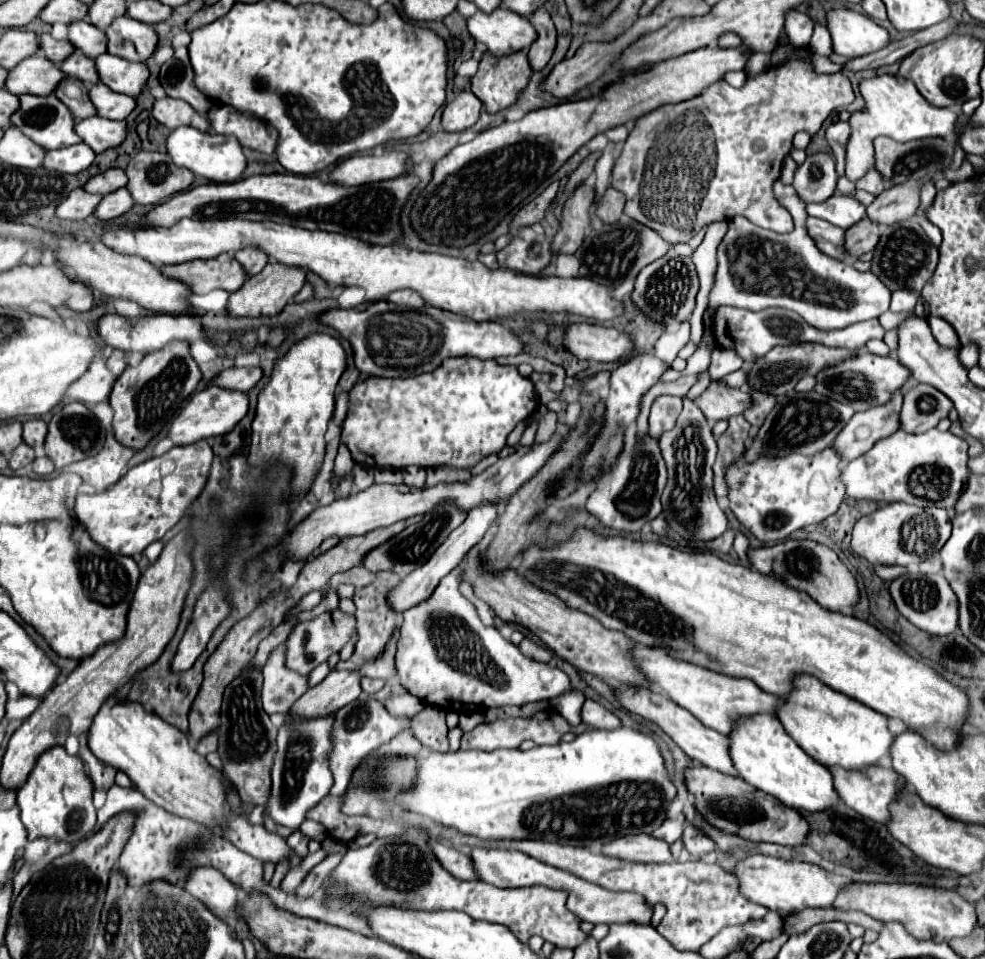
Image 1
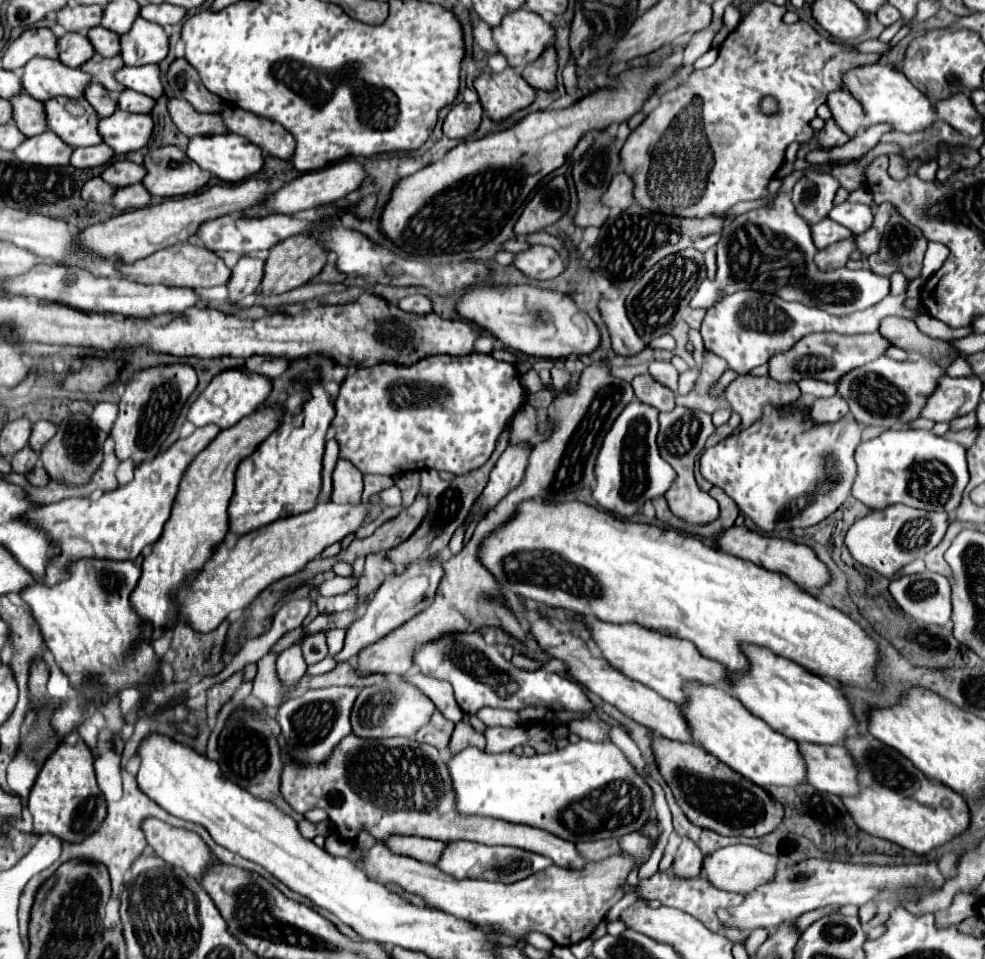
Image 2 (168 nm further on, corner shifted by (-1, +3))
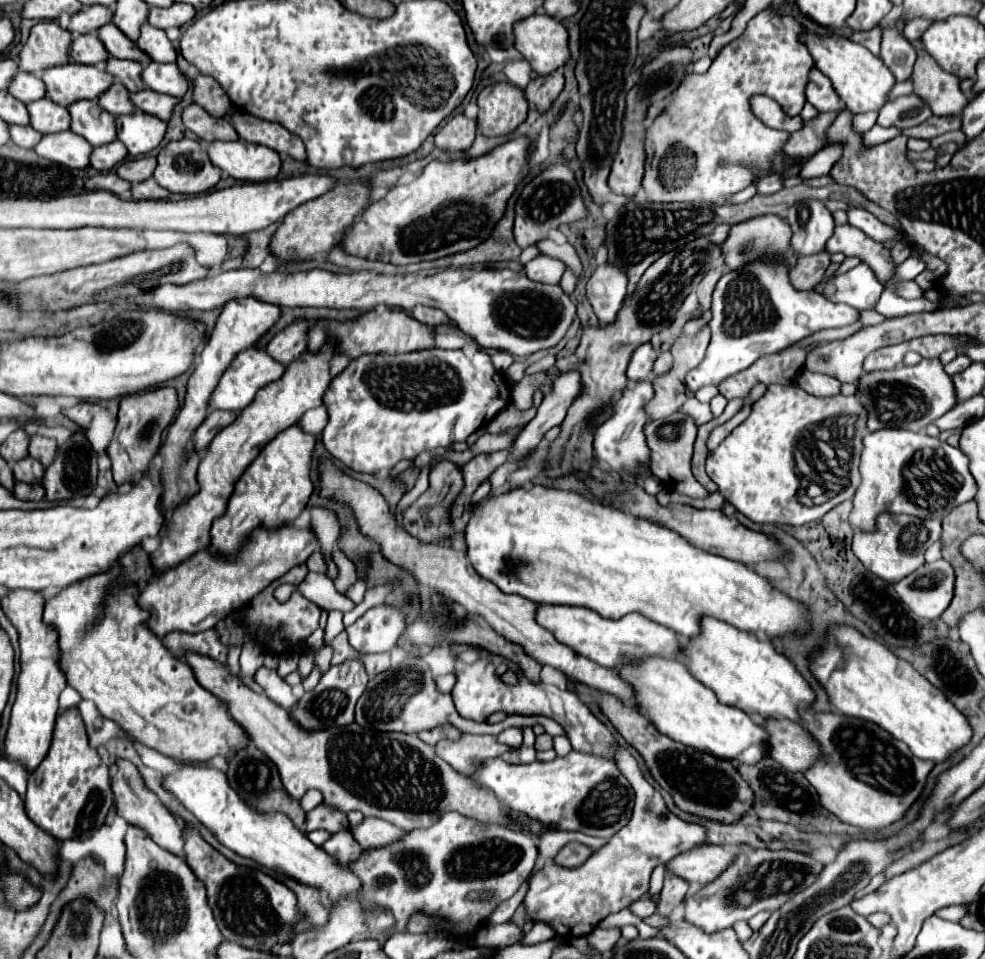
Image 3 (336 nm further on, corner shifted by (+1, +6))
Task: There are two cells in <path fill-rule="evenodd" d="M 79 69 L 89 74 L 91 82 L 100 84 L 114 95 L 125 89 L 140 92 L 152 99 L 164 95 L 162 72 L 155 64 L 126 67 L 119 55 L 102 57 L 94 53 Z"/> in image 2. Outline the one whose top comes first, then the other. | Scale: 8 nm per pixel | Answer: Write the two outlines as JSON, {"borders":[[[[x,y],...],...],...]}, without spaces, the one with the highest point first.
{"borders":[[[[94,53],[94,56],[86,60],[84,64],[80,65],[79,69],[91,77],[91,82],[100,84],[106,91],[112,94],[117,94],[125,90],[125,86],[115,81],[114,74],[116,70],[124,67],[122,58],[117,56],[102,57]]],[[[146,64],[142,66],[119,68],[114,74],[115,81],[125,86],[125,89],[140,92],[152,99],[164,95],[164,81],[158,65]]]]}

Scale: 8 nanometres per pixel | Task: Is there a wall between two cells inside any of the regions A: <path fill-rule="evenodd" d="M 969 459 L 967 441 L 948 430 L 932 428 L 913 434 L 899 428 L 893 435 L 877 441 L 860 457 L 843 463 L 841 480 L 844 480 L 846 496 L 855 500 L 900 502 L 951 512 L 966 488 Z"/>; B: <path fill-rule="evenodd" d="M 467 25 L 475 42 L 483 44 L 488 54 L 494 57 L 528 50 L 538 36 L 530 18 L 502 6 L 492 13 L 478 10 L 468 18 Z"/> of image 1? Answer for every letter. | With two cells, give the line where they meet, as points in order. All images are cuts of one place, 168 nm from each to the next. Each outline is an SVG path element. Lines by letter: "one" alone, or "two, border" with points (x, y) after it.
A: one
B: one

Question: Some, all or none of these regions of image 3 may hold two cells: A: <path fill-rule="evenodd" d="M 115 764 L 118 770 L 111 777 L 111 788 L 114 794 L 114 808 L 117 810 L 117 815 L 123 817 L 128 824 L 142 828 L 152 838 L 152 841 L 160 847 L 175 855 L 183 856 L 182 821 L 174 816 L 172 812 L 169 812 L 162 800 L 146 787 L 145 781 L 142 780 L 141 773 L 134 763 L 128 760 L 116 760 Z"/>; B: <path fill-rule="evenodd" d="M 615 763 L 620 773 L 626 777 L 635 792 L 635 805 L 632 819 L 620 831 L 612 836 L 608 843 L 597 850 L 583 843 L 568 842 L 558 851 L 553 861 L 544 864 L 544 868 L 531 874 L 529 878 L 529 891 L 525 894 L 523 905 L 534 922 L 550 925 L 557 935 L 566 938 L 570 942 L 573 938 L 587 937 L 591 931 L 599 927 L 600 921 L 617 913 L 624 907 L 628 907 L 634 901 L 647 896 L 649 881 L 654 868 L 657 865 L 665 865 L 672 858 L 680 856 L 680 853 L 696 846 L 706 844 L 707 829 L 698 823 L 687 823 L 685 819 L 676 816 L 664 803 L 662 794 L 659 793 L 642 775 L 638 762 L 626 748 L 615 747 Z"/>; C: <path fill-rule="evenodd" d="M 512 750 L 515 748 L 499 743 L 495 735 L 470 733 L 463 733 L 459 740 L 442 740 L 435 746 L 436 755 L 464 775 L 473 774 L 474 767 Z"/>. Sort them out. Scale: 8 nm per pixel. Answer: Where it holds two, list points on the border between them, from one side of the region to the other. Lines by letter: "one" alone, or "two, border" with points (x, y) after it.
A: one
B: two, border (593, 850), (587, 859), (574, 868), (565, 868), (551, 861)
C: one

